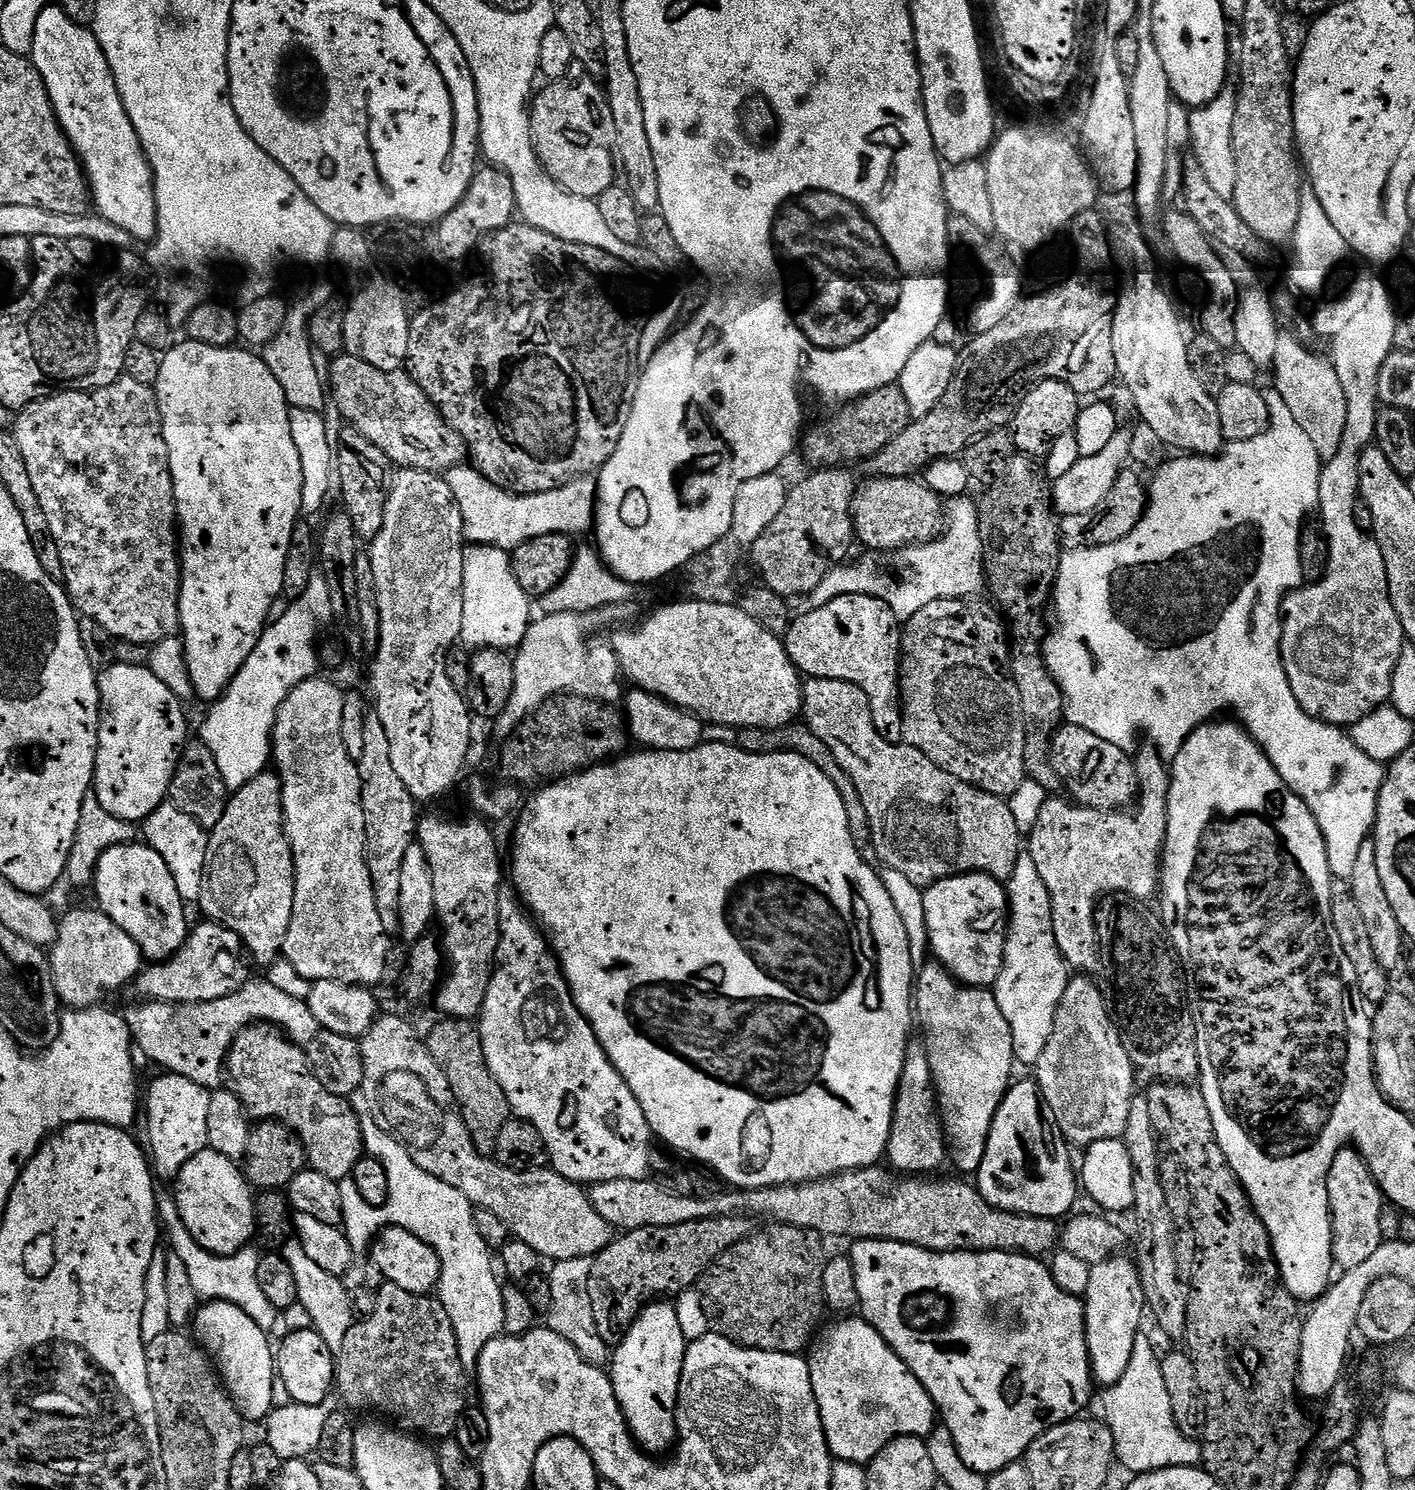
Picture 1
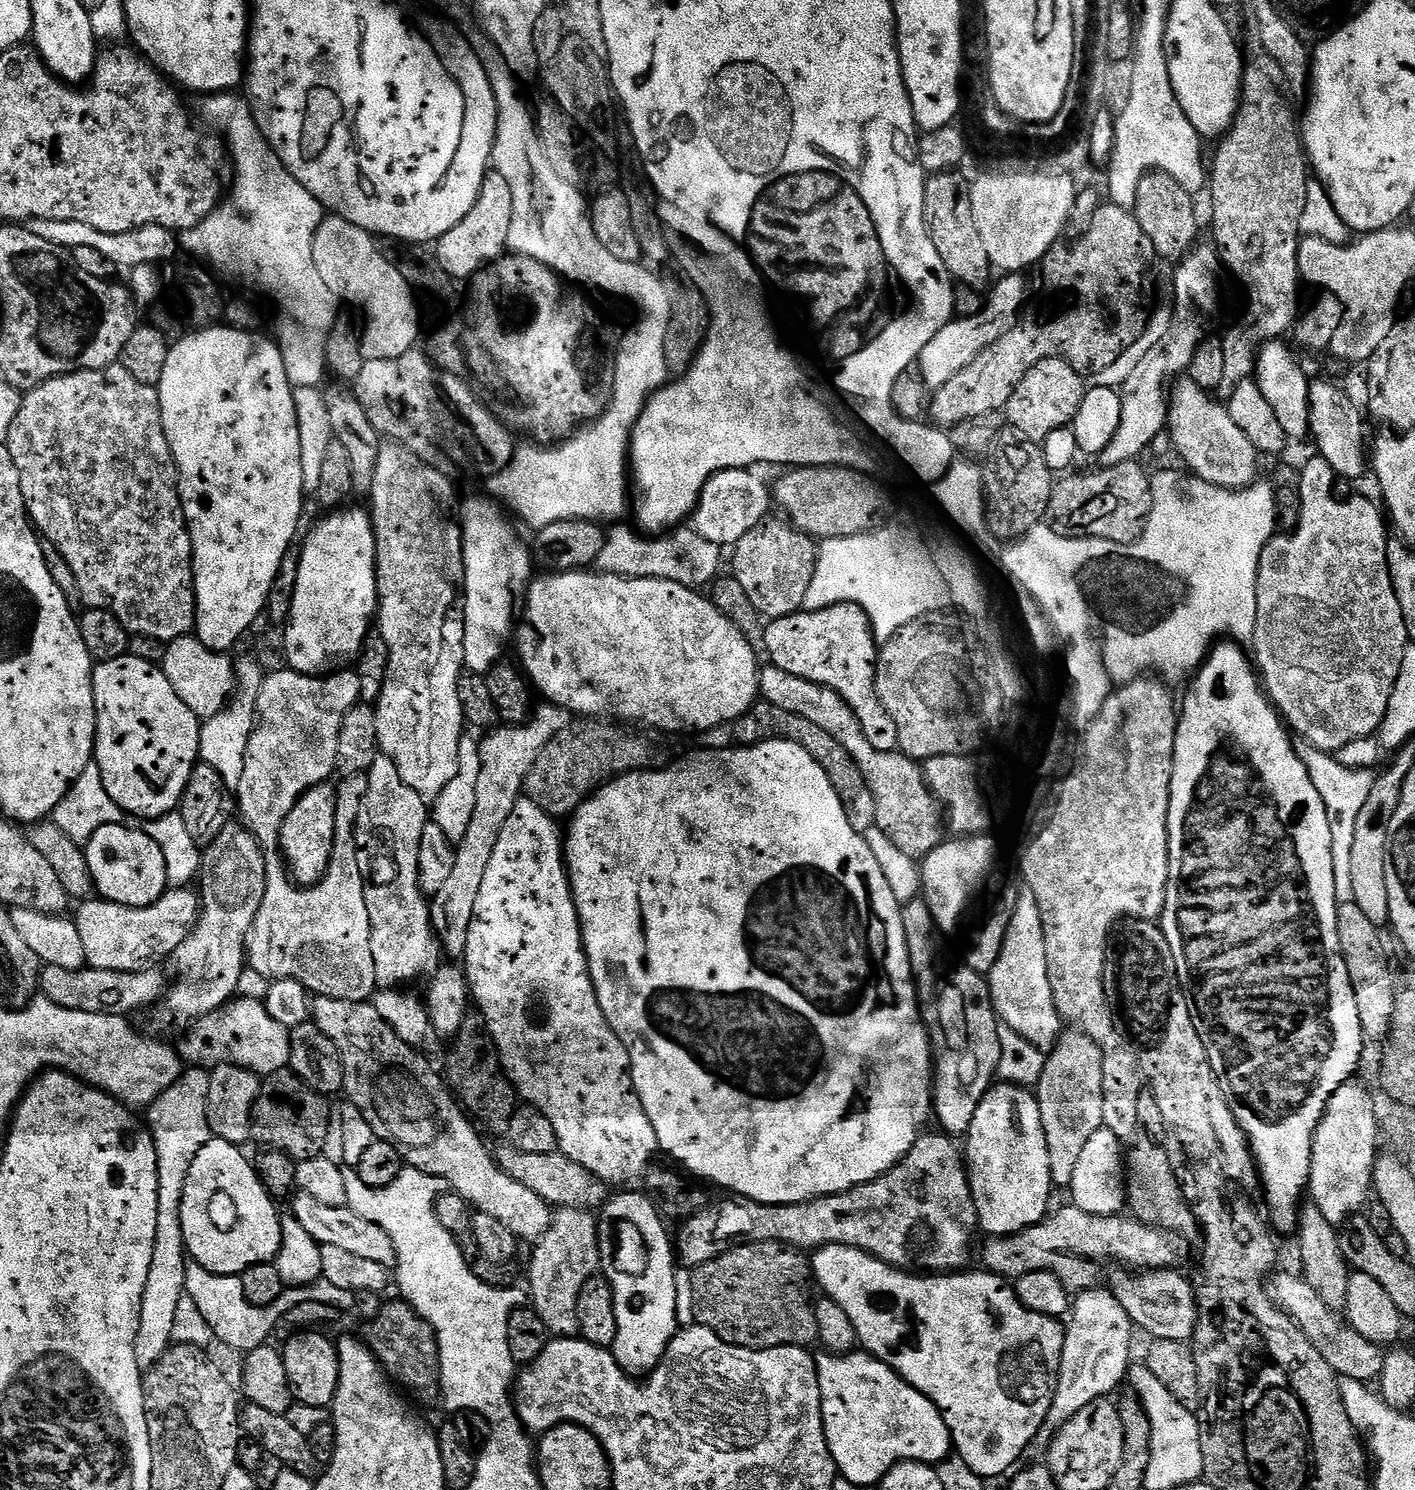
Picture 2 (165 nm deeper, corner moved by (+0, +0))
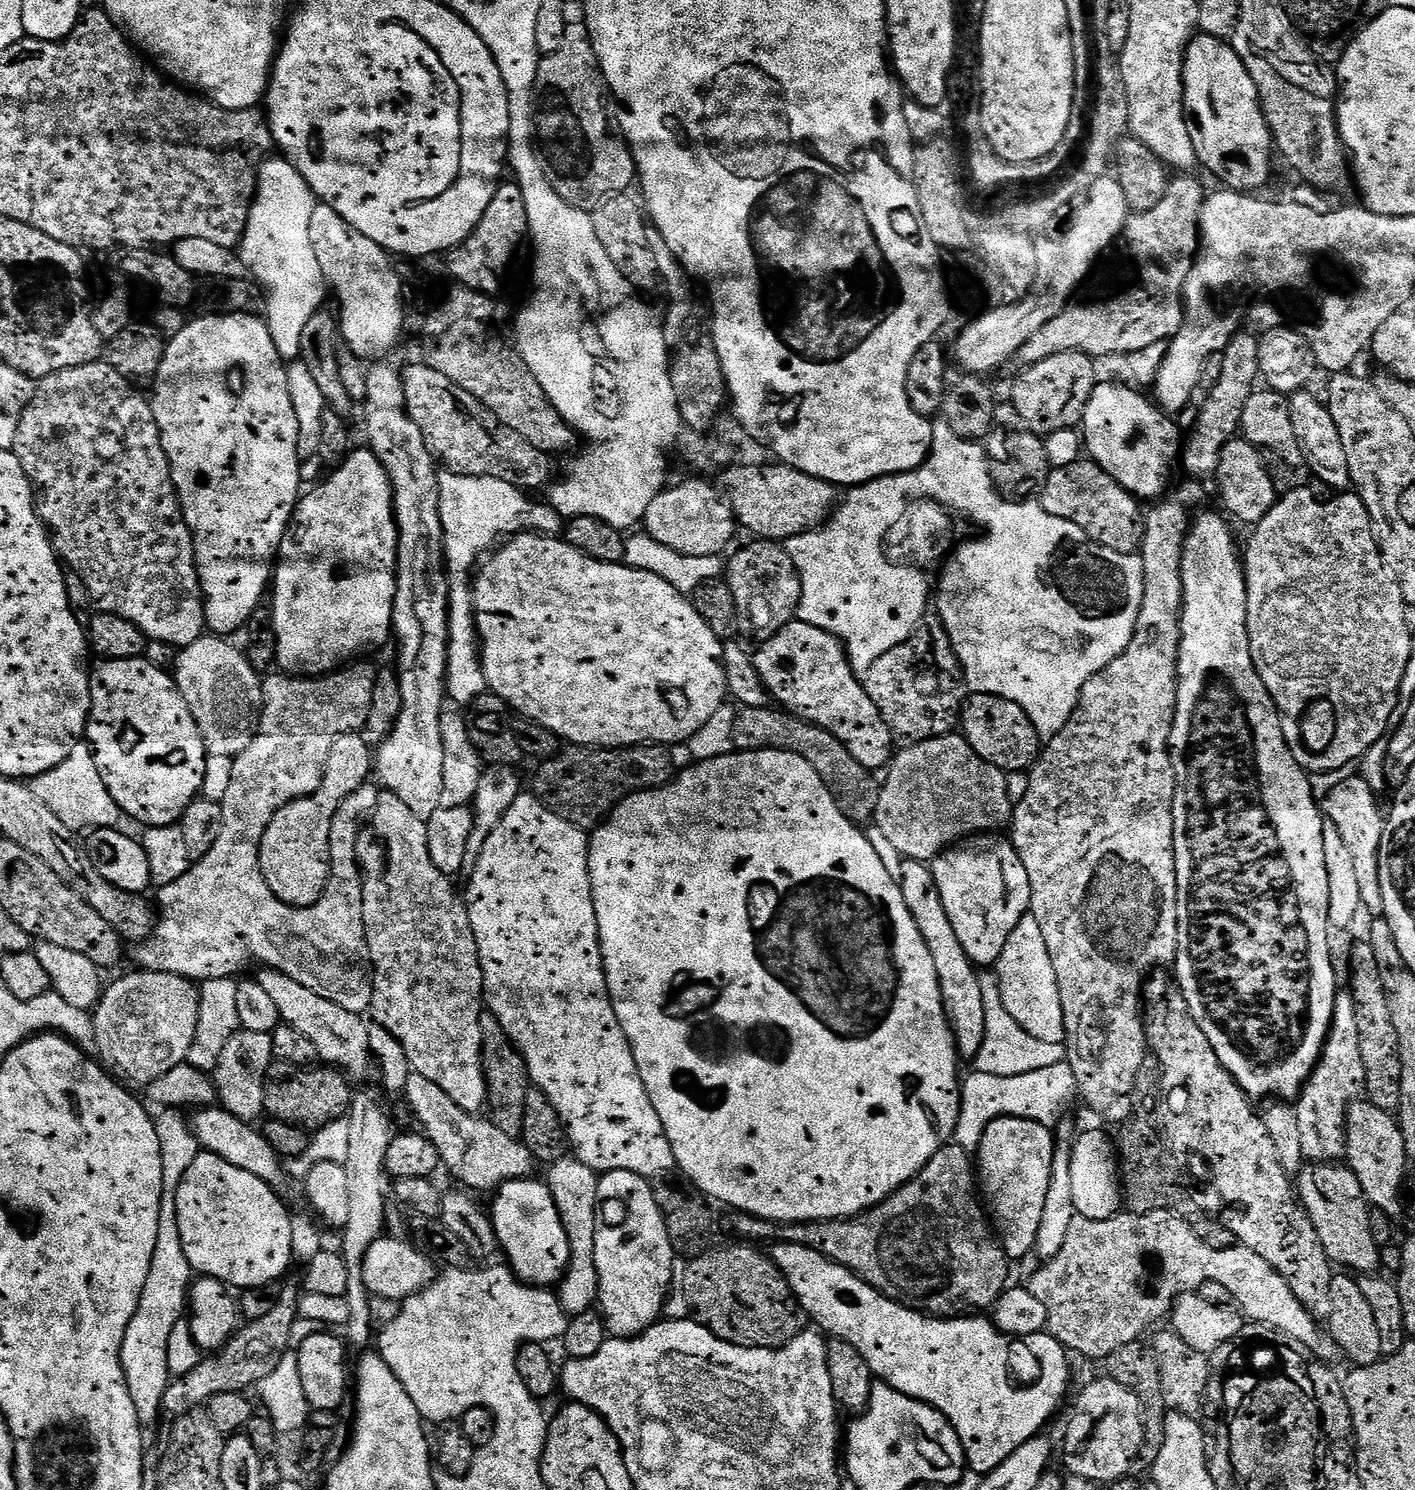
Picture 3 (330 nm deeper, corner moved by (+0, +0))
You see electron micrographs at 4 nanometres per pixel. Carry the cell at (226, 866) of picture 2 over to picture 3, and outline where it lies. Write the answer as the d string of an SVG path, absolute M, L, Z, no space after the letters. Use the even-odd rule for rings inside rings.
M135 971L118 977L101 991L100 1003L94 1009L95 1047L100 1048L99 1059L105 1065L113 1064L125 1081L147 1086L187 1061L194 1034L198 1034L200 989L185 976Z

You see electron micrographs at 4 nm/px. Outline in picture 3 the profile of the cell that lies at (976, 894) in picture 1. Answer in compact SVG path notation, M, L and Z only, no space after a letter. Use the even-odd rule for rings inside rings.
M980 834L941 852L930 867L934 882L938 882L938 894L942 894L942 906L950 917L950 926L962 942L962 950L977 966L995 965L1006 942L1018 926L1020 919L1029 915L1032 907L1030 878L1022 858L1016 852L1011 839L999 840L996 834Z

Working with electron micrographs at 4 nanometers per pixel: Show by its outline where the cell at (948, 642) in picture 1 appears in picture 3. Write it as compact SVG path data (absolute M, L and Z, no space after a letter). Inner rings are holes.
M939 619L927 620L913 631L906 642L882 654L882 658L878 658L874 666L868 669L863 681L864 689L870 694L874 706L878 706L882 718L904 742L955 733L962 716L959 690L944 685L947 676L958 672L952 640Z

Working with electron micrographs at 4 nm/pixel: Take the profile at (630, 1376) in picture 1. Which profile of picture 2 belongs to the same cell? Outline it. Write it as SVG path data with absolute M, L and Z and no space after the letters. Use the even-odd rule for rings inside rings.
M620 1190L620 1192L611 1197L608 1203L603 1208L599 1209L598 1219L596 1221L596 1229L598 1230L598 1242L600 1243L600 1267L603 1275L606 1277L608 1284L612 1287L612 1297L614 1298L614 1318L618 1322L618 1334L614 1338L611 1346L612 1357L617 1360L620 1367L629 1374L647 1374L652 1369L660 1365L660 1361L664 1359L666 1350L670 1346L670 1342L675 1338L678 1325L676 1322L676 1270L678 1267L677 1257L674 1255L674 1240L668 1232L664 1229L665 1221L662 1219L661 1213L658 1211L655 1204L643 1191L640 1192L624 1192L628 1190Z

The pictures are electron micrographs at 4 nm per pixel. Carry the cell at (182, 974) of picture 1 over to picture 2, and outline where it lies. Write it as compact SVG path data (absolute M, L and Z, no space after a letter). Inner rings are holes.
M43 965L40 970L39 995L66 1010L82 1010L86 1014L110 1014L131 1017L131 1012L151 1009L165 995L166 980L159 967L144 968L140 972L98 970L87 966L78 970L62 970L62 966Z

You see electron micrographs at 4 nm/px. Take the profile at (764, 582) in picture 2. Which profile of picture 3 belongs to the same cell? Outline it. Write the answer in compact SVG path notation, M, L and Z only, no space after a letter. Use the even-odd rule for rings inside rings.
M759 538L751 542L753 544L731 553L732 560L730 556L726 564L726 582L743 619L763 634L771 634L797 619L802 594L800 575L783 543Z

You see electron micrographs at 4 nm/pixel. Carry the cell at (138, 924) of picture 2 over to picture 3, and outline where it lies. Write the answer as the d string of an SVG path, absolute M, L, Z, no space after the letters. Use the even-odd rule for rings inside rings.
M353 663L326 676L301 678L291 674L269 675L263 681L264 711L260 714L260 726L256 736L246 746L241 756L232 761L230 787L222 801L222 834L214 842L214 850L195 861L182 878L163 885L160 892L158 919L152 935L135 945L136 960L145 972L169 972L185 976L193 982L226 980L241 975L240 971L251 960L257 960L264 968L275 968L277 972L302 982L306 990L322 994L330 1002L351 1012L367 1013L372 1006L372 960L368 957L368 943L364 929L364 885L358 863L360 833L366 818L371 817L381 794L375 783L363 784L334 814L332 819L332 841L330 858L332 876L323 898L309 908L290 908L266 886L266 878L260 869L260 847L266 826L292 800L310 796L322 786L326 770L326 758L334 742L342 734L360 732L368 723L370 702L374 694L377 669L368 664Z

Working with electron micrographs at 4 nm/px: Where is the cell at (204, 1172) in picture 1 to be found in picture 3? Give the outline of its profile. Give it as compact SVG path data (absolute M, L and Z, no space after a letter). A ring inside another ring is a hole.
M201 1150L194 1158L190 1170L182 1174L182 1182L176 1195L178 1234L182 1234L182 1250L186 1250L186 1262L190 1262L193 1273L210 1280L219 1280L232 1290L257 1288L275 1284L280 1275L294 1264L290 1246L290 1226L293 1213L279 1200L277 1189L271 1188L262 1178L240 1170L234 1162L226 1162L213 1152Z

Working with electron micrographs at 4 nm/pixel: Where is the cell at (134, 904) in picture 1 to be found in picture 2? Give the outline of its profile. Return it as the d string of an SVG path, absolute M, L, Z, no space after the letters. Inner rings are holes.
M122 823L102 826L94 830L94 834L84 848L84 856L88 860L88 869L92 875L95 891L103 899L131 908L145 908L158 902L158 898L162 898L164 893L169 891L166 878L166 858L162 858L162 850L158 850L158 842L154 842L154 838L150 838L139 827L128 827L127 823Z

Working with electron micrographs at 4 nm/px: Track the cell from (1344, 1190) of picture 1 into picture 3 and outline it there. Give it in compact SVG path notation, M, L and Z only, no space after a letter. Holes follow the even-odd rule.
M1351 991L1339 993L1336 1013L1332 1015L1330 1042L1324 1046L1324 1055L1314 1075L1304 1085L1304 1091L1295 1101L1298 1127L1302 1134L1302 1150L1312 1162L1336 1162L1348 1151L1348 1110L1365 1091L1366 1066L1362 1064L1362 1050L1358 1038L1356 1004Z

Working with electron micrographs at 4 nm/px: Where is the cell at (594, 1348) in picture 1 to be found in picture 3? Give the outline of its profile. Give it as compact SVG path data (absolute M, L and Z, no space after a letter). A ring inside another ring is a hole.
M572 1154L551 1164L547 1172L546 1183L552 1189L552 1197L558 1214L562 1218L562 1226L566 1230L566 1238L570 1242L570 1254L572 1255L568 1269L564 1272L564 1279L558 1285L560 1304L568 1311L569 1317L580 1316L584 1312L593 1311L600 1294L598 1270L594 1262L596 1199L598 1198L600 1176L594 1169L586 1166Z

